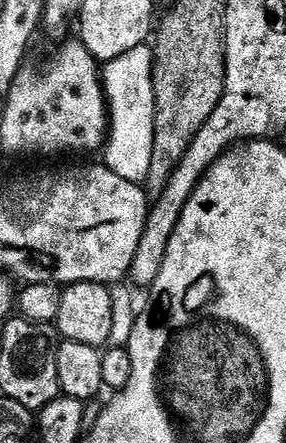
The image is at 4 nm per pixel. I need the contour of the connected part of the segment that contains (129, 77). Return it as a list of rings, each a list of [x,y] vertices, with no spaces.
[[[145,44],[130,48],[112,62],[103,63],[102,81],[108,103],[110,129],[102,151],[108,169],[131,182],[143,183],[151,166],[154,143],[154,84],[152,83],[153,47]]]

